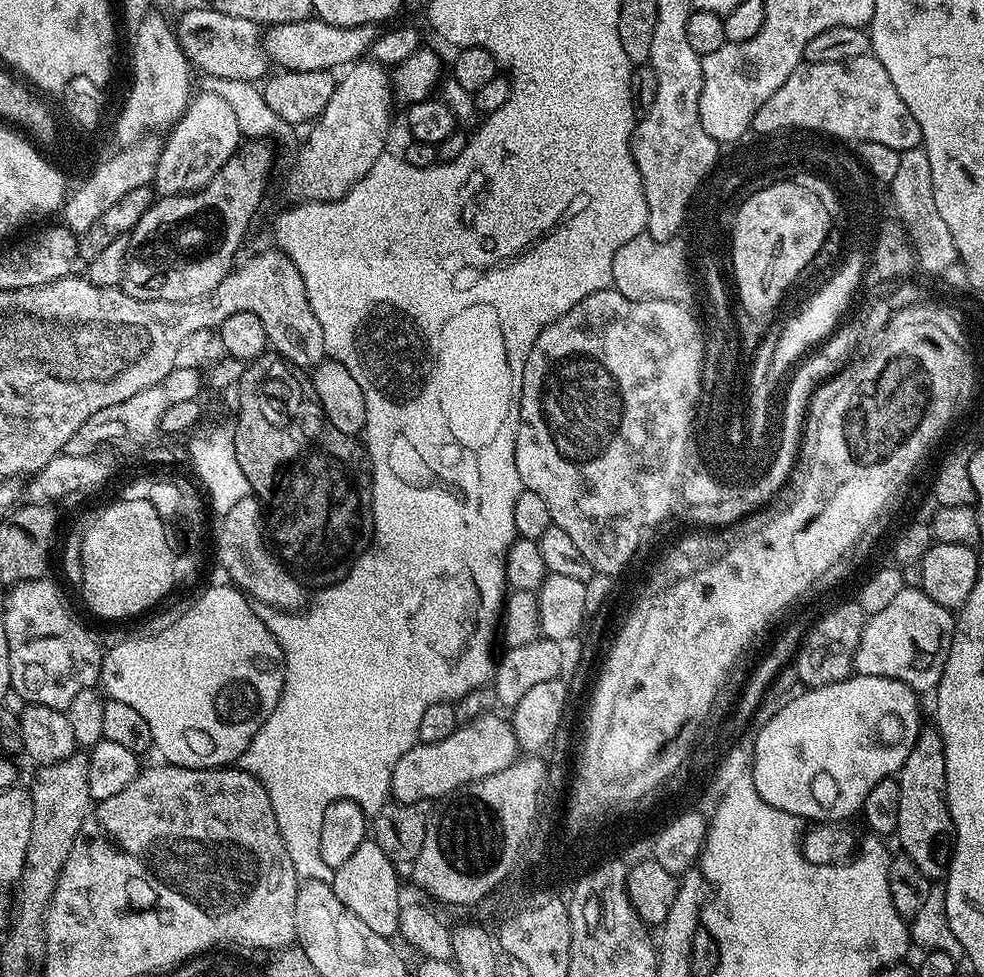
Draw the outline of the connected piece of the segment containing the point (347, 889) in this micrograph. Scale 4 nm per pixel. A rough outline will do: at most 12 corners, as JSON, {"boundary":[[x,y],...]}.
{"boundary":[[366,838],[332,874],[374,934],[400,931],[397,865]]}

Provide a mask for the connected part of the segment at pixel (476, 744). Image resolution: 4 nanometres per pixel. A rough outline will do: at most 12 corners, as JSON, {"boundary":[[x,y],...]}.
{"boundary":[[500,714],[417,742],[392,800],[439,802],[518,758]]}

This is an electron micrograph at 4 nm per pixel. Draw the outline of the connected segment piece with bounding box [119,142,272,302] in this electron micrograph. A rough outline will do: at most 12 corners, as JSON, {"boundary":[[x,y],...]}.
{"boundary":[[245,143],[150,205],[119,287],[186,302],[228,276],[272,152]]}

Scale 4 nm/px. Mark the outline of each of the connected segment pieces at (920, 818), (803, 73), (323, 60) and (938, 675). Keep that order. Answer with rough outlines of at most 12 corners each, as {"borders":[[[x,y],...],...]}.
{"borders":[[[921,727],[898,773],[895,839],[929,880],[952,861],[946,754]],[[871,54],[801,62],[751,131],[808,124],[840,142],[921,147]],[[271,25],[277,69],[332,72],[365,57],[377,25]],[[903,588],[867,617],[862,676],[931,693],[956,616]]]}

